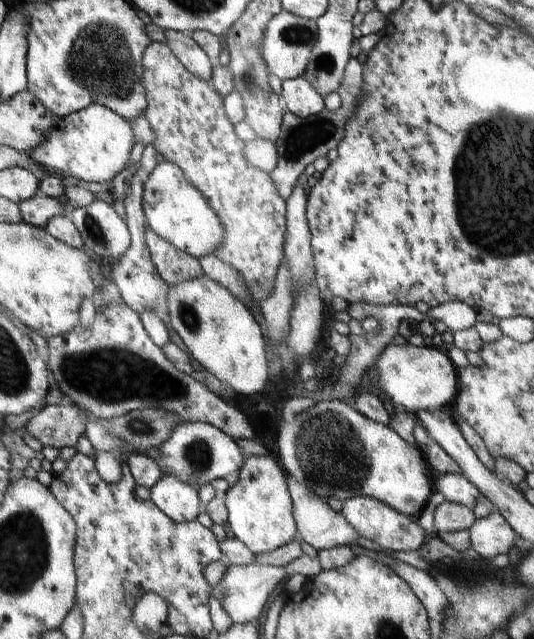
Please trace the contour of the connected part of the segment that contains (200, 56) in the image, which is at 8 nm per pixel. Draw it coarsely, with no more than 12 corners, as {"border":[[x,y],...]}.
{"border":[[165,30],[166,44],[195,77],[211,81],[213,63],[189,32]]}

